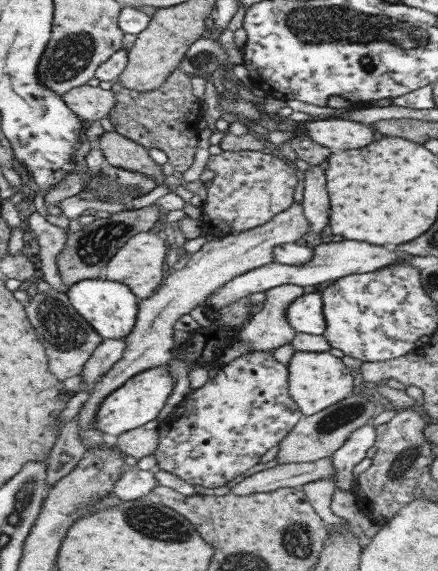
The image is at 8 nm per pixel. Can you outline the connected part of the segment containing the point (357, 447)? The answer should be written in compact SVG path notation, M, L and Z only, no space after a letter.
M373 424L361 426L351 434L351 438L335 451L336 486L355 495L357 475L354 468L367 456L367 450L378 442L377 429Z

